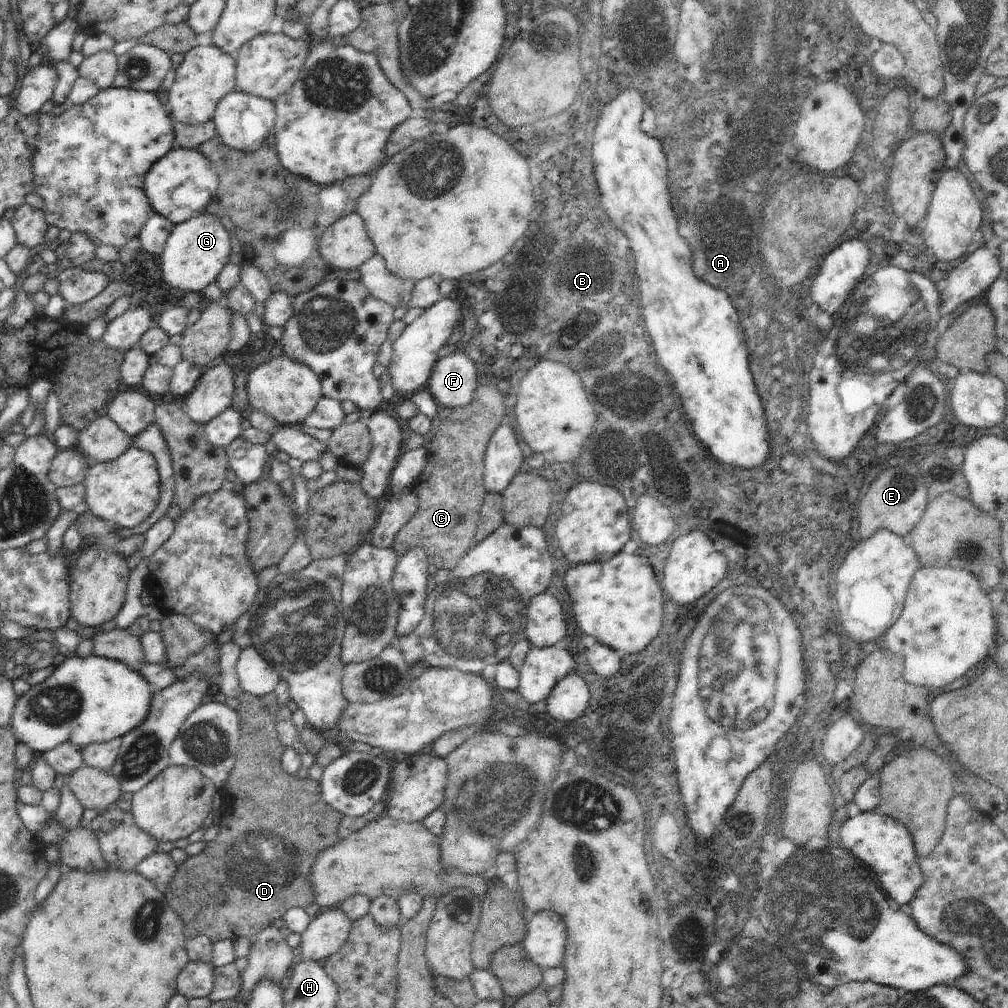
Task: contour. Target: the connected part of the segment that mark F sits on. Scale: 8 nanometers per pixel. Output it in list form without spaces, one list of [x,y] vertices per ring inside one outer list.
[[[457,350],[439,359],[434,365],[425,389],[442,413],[468,406],[473,399],[477,381],[477,365],[466,352]]]

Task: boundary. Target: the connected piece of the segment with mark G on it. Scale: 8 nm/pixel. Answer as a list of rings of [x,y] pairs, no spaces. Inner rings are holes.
[[[204,211],[187,221],[175,225],[174,230],[166,239],[163,251],[159,254],[159,268],[162,270],[162,279],[170,287],[180,288],[186,292],[203,292],[206,286],[210,286],[216,281],[216,277],[226,264],[229,263],[230,256],[230,236],[227,229],[220,222],[216,215]]]

